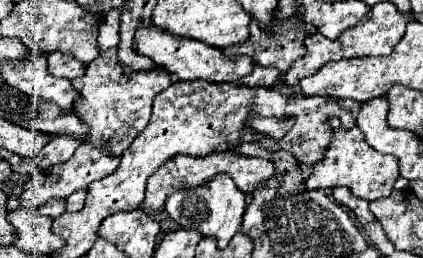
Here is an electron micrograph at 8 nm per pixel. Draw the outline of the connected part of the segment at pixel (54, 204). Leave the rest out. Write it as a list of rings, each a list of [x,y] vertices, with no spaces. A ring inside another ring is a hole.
[[[51,199],[51,201],[45,203],[39,211],[41,211],[43,215],[55,219],[55,217],[59,217],[59,215],[65,213],[65,199]]]

